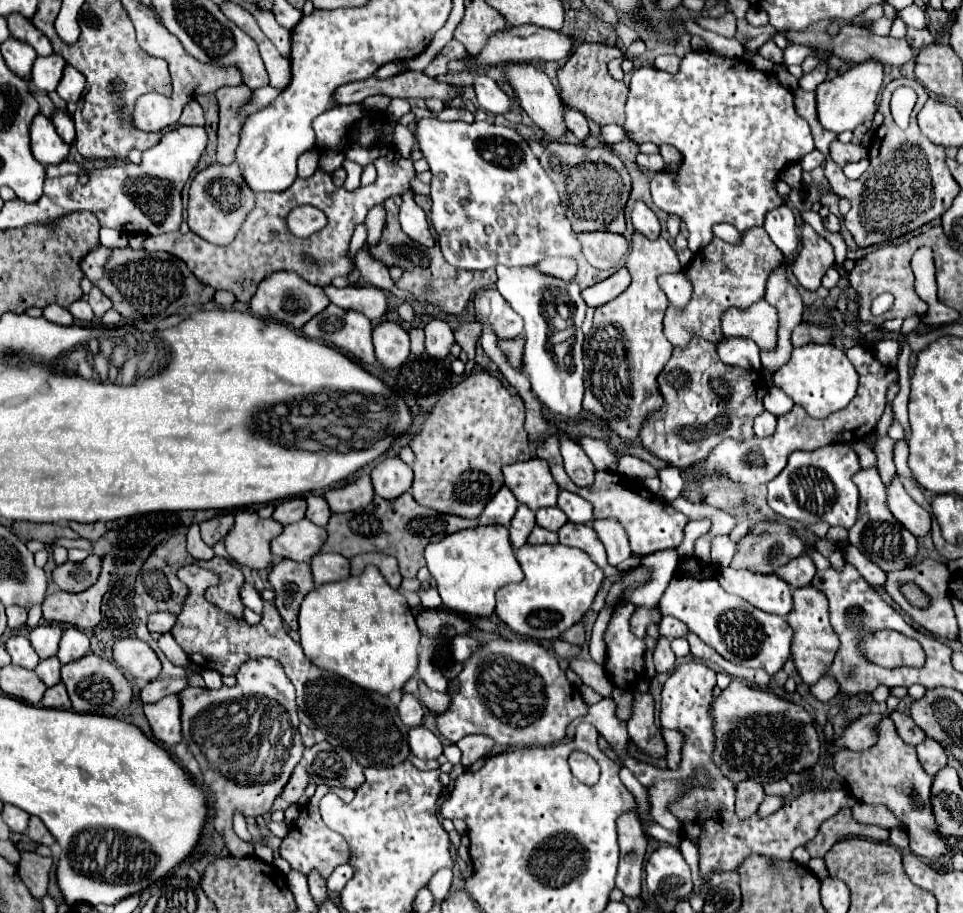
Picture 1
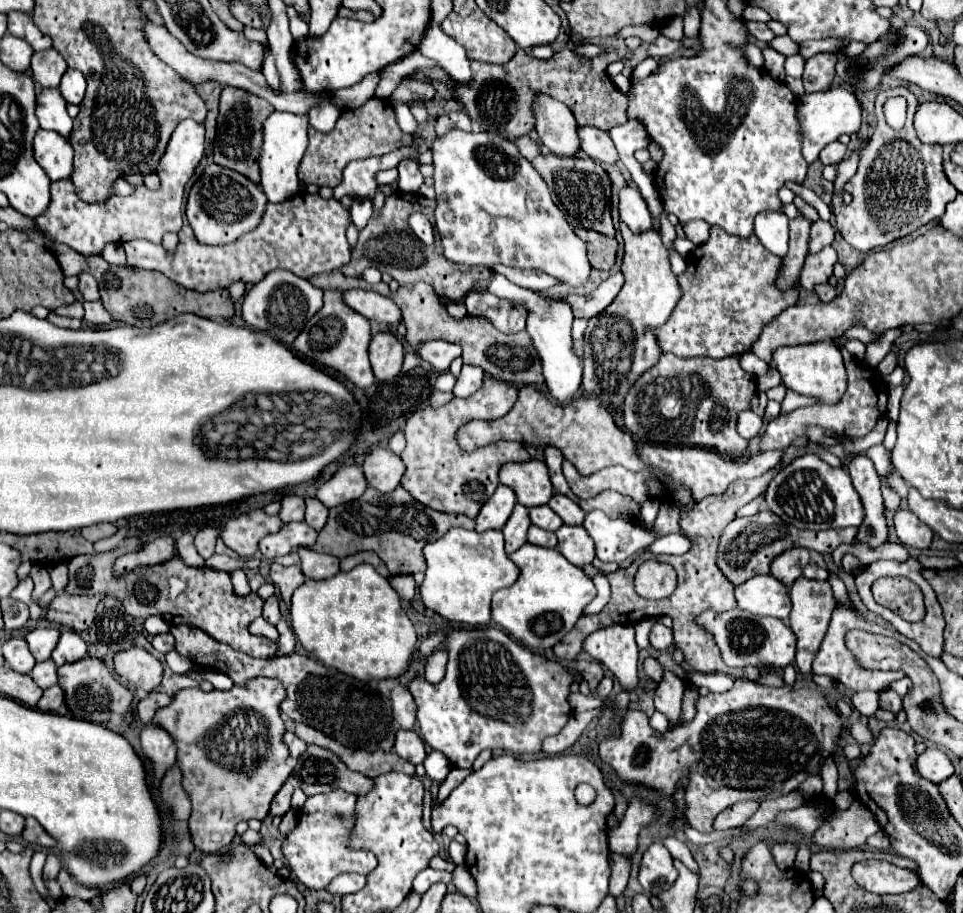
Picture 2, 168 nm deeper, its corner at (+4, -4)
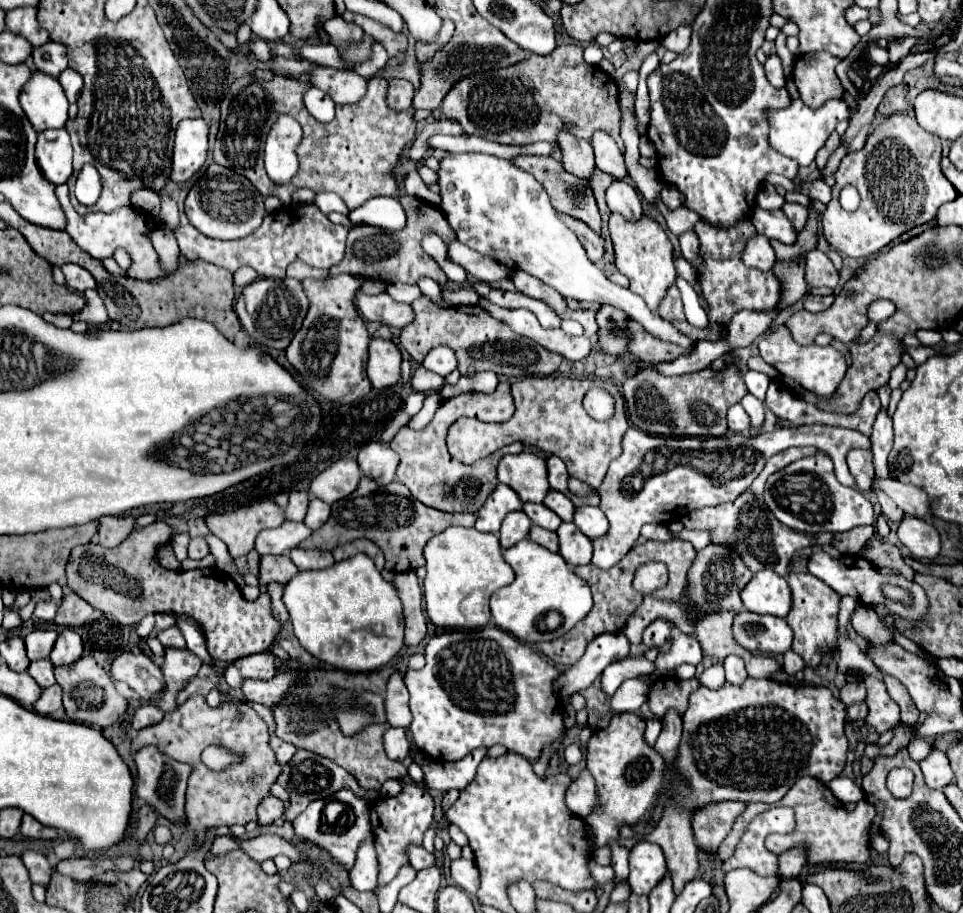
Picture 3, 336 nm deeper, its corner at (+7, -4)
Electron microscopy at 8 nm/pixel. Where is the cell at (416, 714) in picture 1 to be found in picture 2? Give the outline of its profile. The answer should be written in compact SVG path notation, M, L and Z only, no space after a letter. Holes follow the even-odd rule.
M397 684L391 690L391 702L393 702L393 718L399 722L403 730L411 730L415 724L415 712L417 712L411 692L403 684Z

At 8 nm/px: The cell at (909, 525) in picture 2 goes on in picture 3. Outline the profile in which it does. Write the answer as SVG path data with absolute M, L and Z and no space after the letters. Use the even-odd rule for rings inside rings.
M906 516L898 526L898 538L916 560L934 560L940 554L940 536L936 528L920 518Z

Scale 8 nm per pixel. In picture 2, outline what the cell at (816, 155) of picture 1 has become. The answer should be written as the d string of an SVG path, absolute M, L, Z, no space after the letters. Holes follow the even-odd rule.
M831 86L815 94L805 94L803 98L799 98L797 114L803 130L803 158L809 164L819 158L821 148L825 148L829 142L835 142L841 134L853 134L861 126L861 102L853 92L841 86Z

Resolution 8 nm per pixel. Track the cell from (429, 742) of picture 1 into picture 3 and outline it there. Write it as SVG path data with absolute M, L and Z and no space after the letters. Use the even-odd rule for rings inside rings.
M388 728L384 732L384 750L390 760L406 760L408 758L408 740L402 728Z

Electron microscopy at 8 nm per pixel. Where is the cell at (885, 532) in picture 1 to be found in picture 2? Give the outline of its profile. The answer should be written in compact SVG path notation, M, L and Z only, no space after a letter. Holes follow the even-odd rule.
M865 454L855 456L847 470L851 474L855 490L861 496L865 510L863 524L857 528L857 542L867 544L869 548L875 550L885 542L889 542L889 526L885 514L887 508L883 504L883 496L879 490L879 476L875 472L873 462Z

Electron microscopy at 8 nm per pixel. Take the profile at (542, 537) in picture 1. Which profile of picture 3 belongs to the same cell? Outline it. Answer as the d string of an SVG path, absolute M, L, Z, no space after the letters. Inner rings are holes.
M532 526L532 530L530 530L530 540L534 540L536 544L548 548L550 552L558 552L558 536L556 536L556 532L544 530L544 528L540 528L540 526Z

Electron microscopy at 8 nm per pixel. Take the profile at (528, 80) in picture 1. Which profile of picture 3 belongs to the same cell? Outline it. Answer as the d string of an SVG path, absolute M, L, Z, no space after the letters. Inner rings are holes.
M570 132L558 134L558 146L562 150L562 164L564 168L578 176L578 178L592 178L596 164L594 164L594 152L590 142L580 140L572 136Z

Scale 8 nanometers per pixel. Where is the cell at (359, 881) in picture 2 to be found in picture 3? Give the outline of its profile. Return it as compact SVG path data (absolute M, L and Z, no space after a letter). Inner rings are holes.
M368 836L356 854L356 862L350 870L350 884L356 890L374 890L378 884L378 856L374 836Z

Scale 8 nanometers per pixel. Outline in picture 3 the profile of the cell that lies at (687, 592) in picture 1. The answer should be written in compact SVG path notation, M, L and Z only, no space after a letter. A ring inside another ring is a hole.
M740 612L734 618L736 642L754 654L784 654L792 646L792 628L784 618Z

